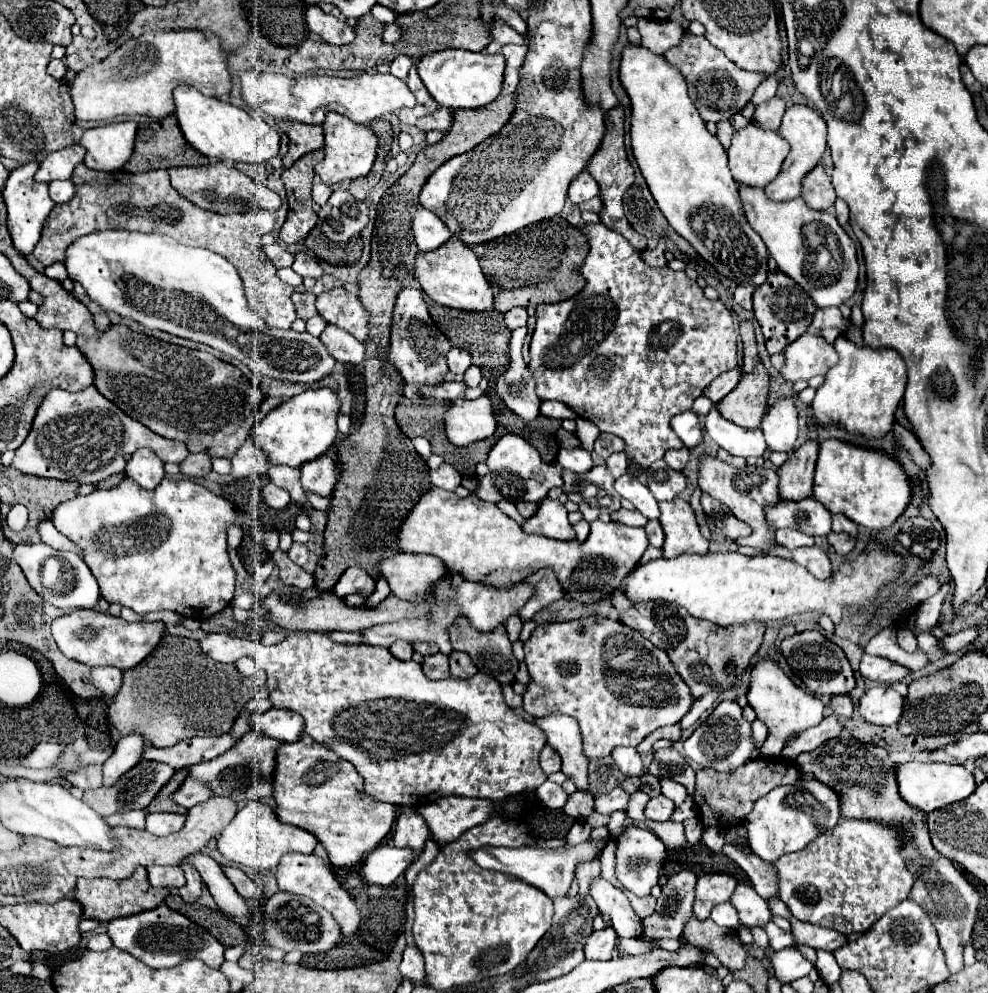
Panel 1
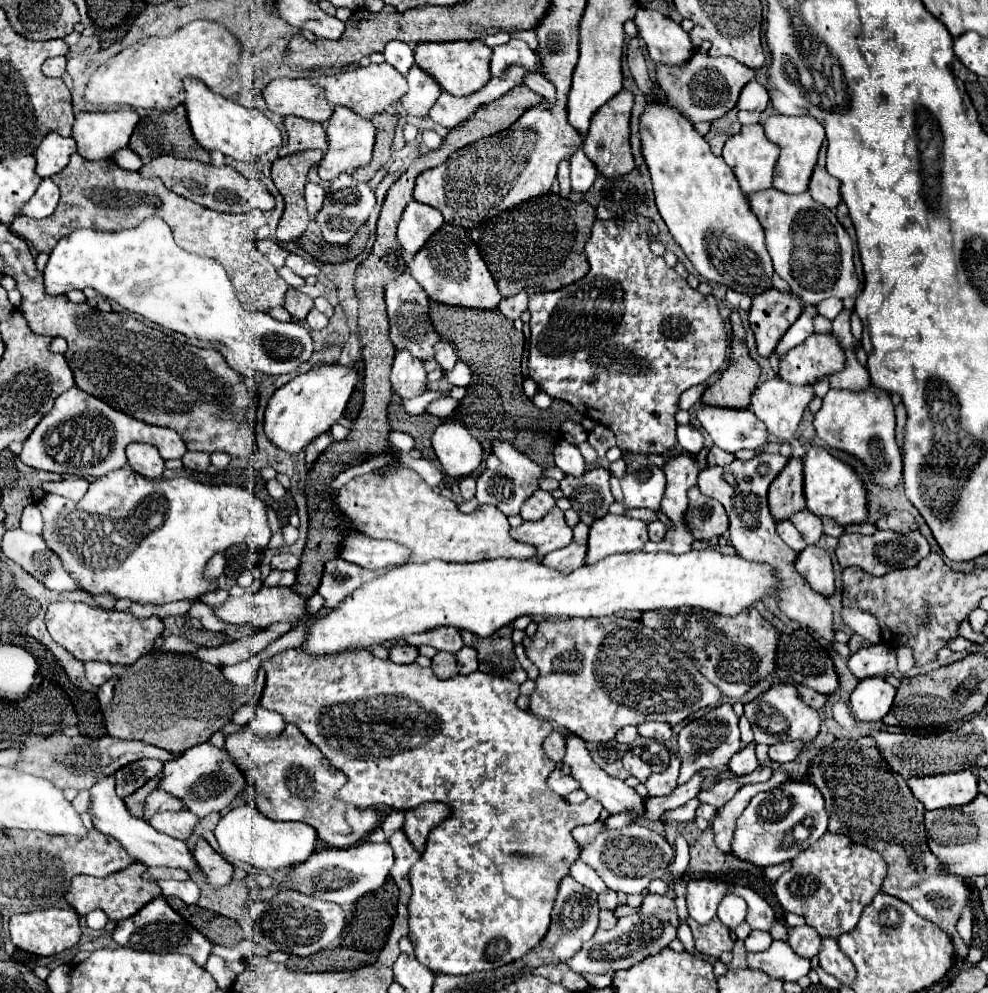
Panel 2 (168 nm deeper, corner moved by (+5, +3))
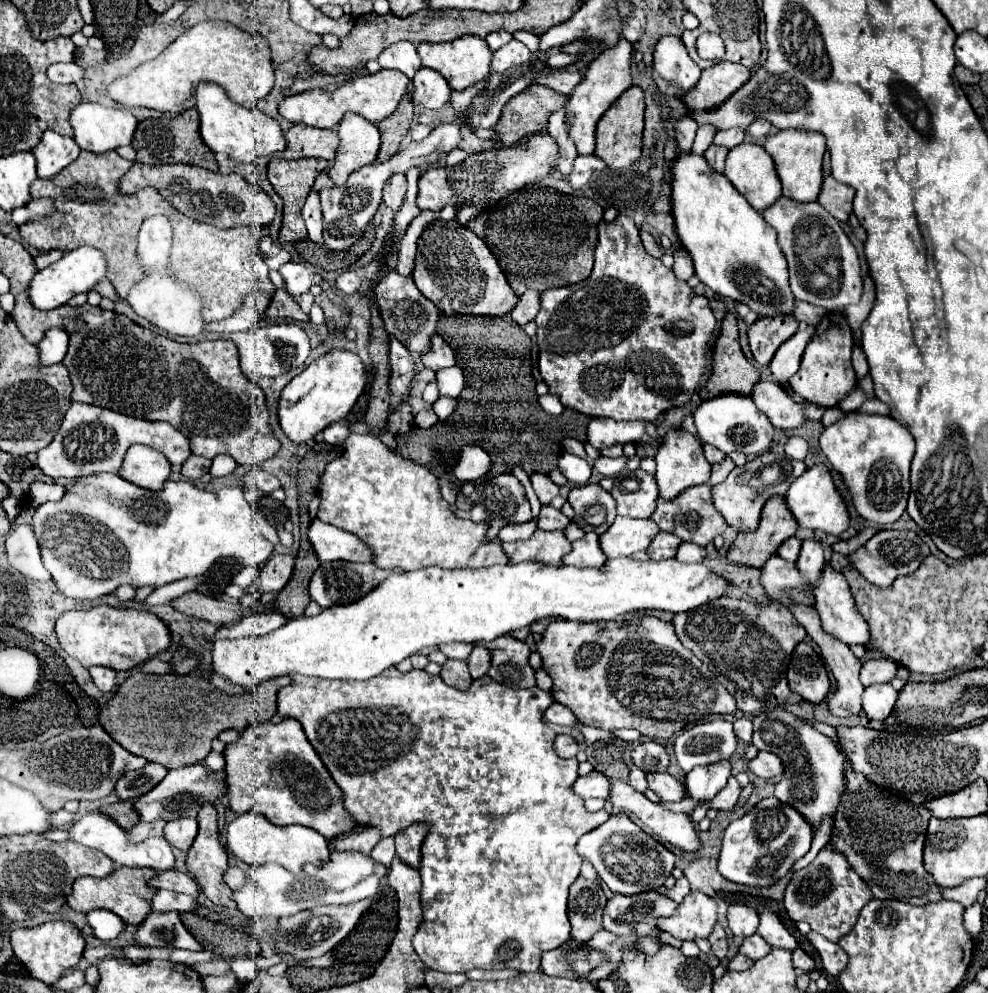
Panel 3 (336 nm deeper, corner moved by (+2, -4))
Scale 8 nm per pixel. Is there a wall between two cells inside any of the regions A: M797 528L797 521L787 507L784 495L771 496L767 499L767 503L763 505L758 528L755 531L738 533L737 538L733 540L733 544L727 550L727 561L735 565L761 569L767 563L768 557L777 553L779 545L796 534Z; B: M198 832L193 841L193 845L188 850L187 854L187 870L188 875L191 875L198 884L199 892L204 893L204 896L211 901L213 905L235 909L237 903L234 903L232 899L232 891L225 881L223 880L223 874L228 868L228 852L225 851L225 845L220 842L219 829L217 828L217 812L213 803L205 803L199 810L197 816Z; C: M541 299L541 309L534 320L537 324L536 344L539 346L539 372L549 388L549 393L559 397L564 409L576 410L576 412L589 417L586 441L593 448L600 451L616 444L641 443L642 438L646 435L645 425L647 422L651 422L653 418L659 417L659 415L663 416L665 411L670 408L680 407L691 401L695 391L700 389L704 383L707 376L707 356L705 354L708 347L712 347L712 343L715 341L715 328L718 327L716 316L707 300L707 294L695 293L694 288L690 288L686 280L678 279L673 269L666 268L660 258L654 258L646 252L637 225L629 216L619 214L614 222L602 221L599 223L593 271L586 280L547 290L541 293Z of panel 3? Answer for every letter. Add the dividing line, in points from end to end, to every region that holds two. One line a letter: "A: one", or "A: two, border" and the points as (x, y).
A: one
B: one
C: two, border (590, 419), (593, 416), (607, 416), (618, 420), (642, 419), (646, 422)

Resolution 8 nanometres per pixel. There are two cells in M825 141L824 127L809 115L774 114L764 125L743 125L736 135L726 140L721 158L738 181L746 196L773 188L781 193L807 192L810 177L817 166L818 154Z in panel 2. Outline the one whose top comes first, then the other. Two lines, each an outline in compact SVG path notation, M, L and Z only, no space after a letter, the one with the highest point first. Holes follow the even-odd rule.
M774 114L768 117L763 125L766 137L780 146L778 162L774 167L772 188L787 194L807 192L810 177L817 166L818 154L825 141L824 127L809 115Z
M751 124L743 125L736 135L732 135L726 140L721 158L728 164L730 170L734 172L744 195L751 196L753 193L772 188L773 172L776 162L778 162L779 153L780 146L772 143L766 137L763 125Z

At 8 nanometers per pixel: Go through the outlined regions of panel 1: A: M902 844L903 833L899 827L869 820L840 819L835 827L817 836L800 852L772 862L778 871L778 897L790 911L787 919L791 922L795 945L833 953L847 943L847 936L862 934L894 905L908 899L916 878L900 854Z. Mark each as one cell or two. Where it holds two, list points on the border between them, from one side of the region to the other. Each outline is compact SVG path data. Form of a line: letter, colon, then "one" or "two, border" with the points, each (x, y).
A: two, border (790, 915), (816, 925), (833, 928), (846, 937)

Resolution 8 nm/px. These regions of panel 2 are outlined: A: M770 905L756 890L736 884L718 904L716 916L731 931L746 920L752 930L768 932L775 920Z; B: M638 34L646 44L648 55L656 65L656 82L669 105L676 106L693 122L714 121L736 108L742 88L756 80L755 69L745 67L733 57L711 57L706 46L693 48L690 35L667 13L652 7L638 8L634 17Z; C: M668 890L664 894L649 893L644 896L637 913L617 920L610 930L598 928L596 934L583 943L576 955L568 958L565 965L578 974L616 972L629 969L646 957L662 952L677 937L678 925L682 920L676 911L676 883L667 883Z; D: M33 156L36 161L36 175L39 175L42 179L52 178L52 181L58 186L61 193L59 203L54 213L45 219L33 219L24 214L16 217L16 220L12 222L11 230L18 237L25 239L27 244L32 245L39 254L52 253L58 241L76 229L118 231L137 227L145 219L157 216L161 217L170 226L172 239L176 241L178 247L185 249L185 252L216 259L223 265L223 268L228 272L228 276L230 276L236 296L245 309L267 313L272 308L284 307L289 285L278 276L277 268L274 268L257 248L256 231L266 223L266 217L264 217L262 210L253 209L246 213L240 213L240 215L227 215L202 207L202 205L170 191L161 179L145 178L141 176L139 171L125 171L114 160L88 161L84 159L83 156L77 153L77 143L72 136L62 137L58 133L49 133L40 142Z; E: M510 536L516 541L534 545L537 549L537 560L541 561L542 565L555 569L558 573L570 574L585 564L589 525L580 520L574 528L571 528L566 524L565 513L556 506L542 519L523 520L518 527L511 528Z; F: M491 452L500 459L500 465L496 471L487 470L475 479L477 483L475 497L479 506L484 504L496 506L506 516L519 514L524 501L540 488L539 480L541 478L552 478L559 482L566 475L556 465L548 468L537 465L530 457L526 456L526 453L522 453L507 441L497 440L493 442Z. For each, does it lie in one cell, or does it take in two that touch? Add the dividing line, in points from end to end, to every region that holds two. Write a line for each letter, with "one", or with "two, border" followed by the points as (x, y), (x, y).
A: two, border (730, 890), (745, 903), (745, 919)
B: two, border (693, 48), (690, 56), (682, 63), (657, 64)
C: one
D: two, border (76, 152), (58, 172), (50, 177)
E: two, border (573, 528), (571, 540), (567, 544), (559, 549), (548, 552), (539, 560)
F: one

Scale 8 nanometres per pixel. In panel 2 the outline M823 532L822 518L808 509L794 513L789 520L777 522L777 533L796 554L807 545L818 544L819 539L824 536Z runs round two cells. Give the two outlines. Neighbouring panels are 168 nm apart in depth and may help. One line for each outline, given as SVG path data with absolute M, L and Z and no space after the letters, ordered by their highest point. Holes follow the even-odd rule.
M804 509L794 513L789 518L791 525L798 529L801 533L801 537L804 538L804 542L807 545L818 544L819 539L824 536L824 525L821 517L817 517L814 513Z
M790 520L777 522L777 533L780 534L780 537L784 540L785 545L788 545L788 547L796 551L796 554L807 547L807 544L804 542L804 538L801 537L801 533L798 532L796 527L791 525Z

